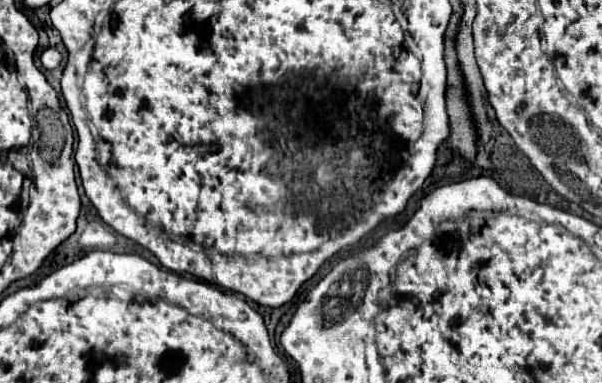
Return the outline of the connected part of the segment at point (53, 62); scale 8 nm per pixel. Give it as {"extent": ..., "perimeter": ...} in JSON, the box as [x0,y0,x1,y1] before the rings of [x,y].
{"extent":[41,47,61,69],"perimeter":[[[49,47],[49,49],[43,51],[43,55],[41,55],[41,65],[43,65],[45,69],[55,69],[59,63],[61,63],[61,53],[59,53],[57,49]]]}

